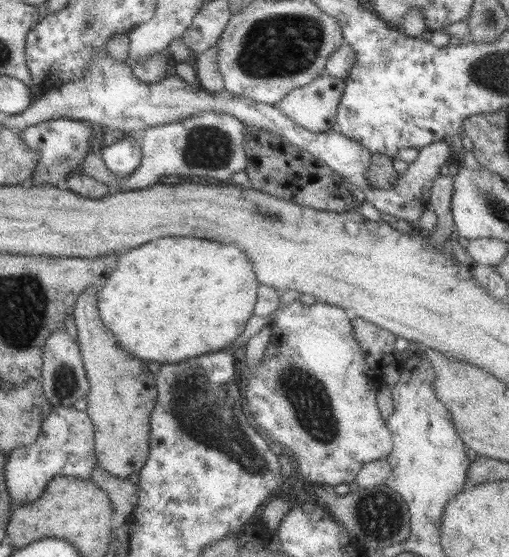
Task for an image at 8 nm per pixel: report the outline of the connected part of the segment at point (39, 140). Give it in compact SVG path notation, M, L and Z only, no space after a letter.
M70 118L44 120L18 131L20 141L38 154L37 164L32 170L28 182L31 185L60 186L69 171L82 163L90 152L92 124Z

